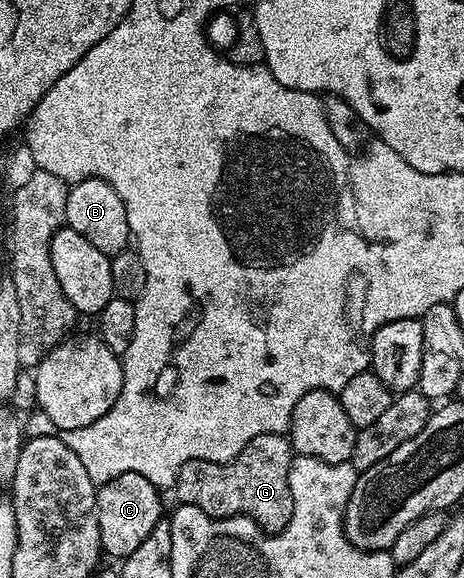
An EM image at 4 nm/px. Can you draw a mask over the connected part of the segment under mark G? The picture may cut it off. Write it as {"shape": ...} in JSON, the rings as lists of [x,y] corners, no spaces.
{"shape":[[[284,433],[261,434],[257,438],[253,438],[253,442],[249,442],[249,446],[245,446],[241,450],[241,454],[237,454],[232,460],[224,464],[209,462],[208,460],[190,460],[189,462],[185,462],[185,466],[181,466],[181,470],[177,474],[173,492],[174,495],[179,495],[179,498],[177,498],[179,504],[197,506],[197,510],[205,510],[205,514],[209,514],[210,516],[218,516],[220,518],[246,518],[255,521],[268,534],[282,532],[284,526],[289,522],[289,518],[293,518],[293,494],[291,493],[291,483],[289,482],[289,470],[291,469],[292,459],[293,449],[291,447],[291,441]]]}

